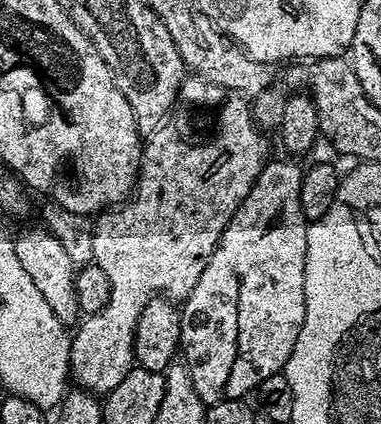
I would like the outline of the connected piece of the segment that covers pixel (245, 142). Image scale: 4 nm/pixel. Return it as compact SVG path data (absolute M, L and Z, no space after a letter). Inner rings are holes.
M187 76L182 79L182 87L178 89L177 103L169 111L166 120L167 122L163 126L158 126L151 132L150 139L145 139L142 147L142 165L138 168L138 180L134 183L130 197L125 199L117 208L110 208L99 213L94 222L94 235L92 236L93 265L104 268L104 273L108 275L108 284L112 284L112 296L108 296L108 304L104 308L100 308L100 312L85 315L77 323L70 340L70 372L73 381L78 381L75 383L81 389L89 390L90 393L99 396L111 394L116 388L116 384L120 384L120 380L124 380L124 376L128 376L128 372L134 369L136 365L134 360L134 329L140 320L140 312L144 312L144 304L148 304L148 300L159 296L165 296L171 300L185 300L190 295L192 288L196 288L196 280L200 280L200 275L204 272L212 252L222 239L224 228L232 220L236 208L240 208L244 196L248 196L256 176L260 176L262 167L266 165L271 157L270 146L266 143L267 135L255 122L254 115L250 112L250 102L243 98L241 94L232 92L228 88L220 88L203 78Z

